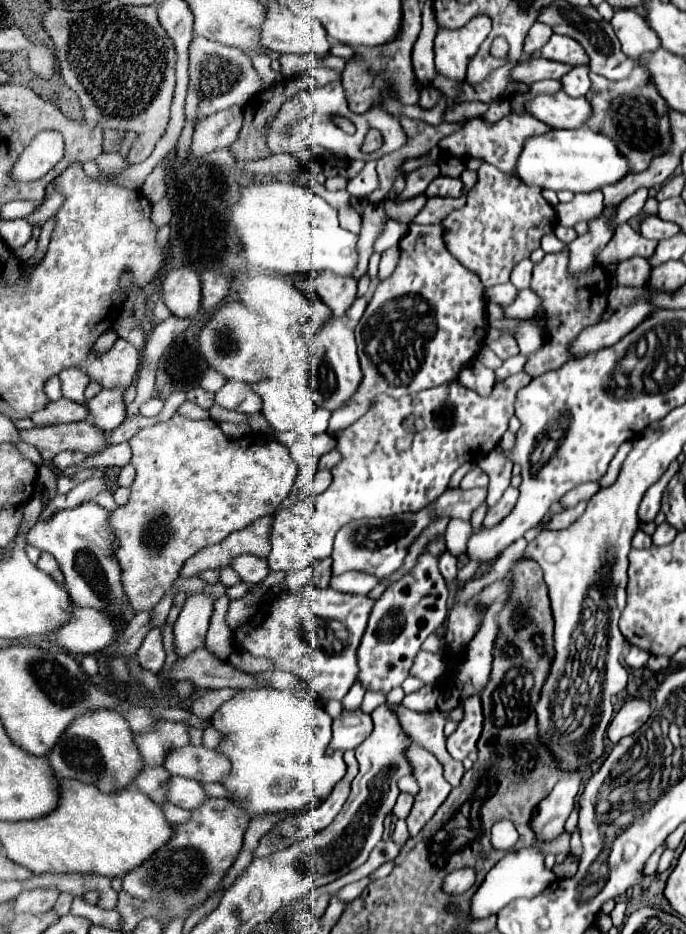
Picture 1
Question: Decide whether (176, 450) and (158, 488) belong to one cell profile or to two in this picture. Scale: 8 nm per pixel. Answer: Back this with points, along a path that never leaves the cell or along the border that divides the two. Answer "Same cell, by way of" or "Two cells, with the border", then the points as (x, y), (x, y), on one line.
Same cell, by way of (167, 470)

